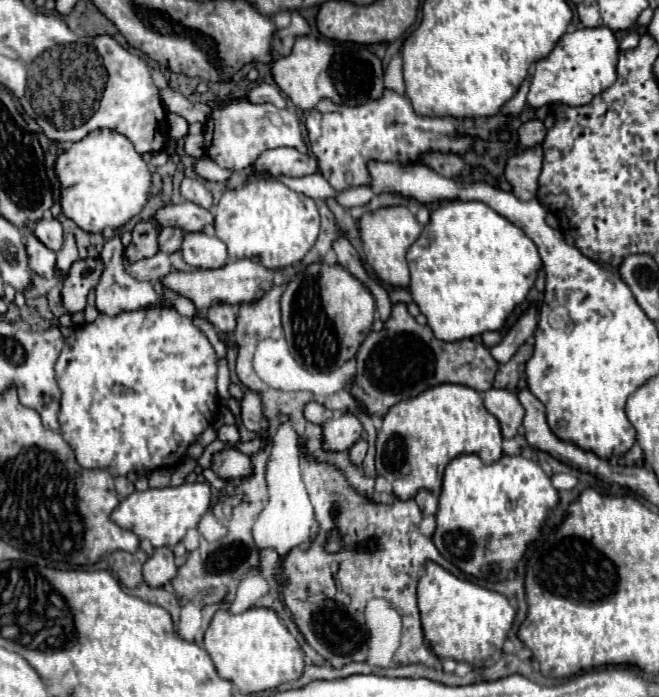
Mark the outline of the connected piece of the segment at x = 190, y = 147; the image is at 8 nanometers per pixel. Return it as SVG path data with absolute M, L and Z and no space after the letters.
M192 124L190 132L184 142L184 152L192 158L204 156L204 136L202 136L202 124Z

